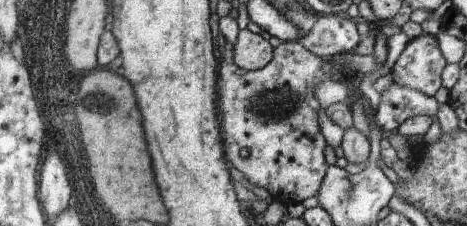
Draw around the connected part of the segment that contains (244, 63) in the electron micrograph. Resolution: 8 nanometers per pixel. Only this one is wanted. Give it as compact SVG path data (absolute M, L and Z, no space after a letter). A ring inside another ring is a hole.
M245 29L237 38L232 57L239 67L255 71L264 68L272 60L273 52L267 35L254 34Z

